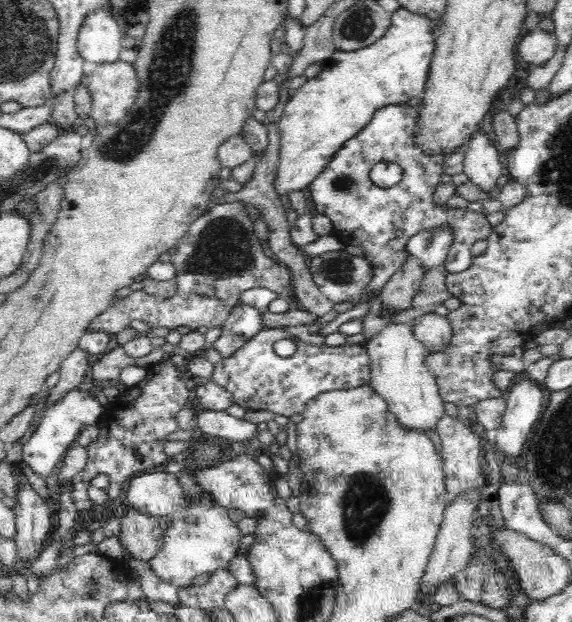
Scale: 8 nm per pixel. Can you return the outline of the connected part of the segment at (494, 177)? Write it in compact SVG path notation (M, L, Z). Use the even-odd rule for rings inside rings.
M478 128L468 141L468 150L464 156L464 174L478 184L486 197L495 197L497 180L502 176L504 164L501 162L499 148L488 138L490 134L484 128Z

